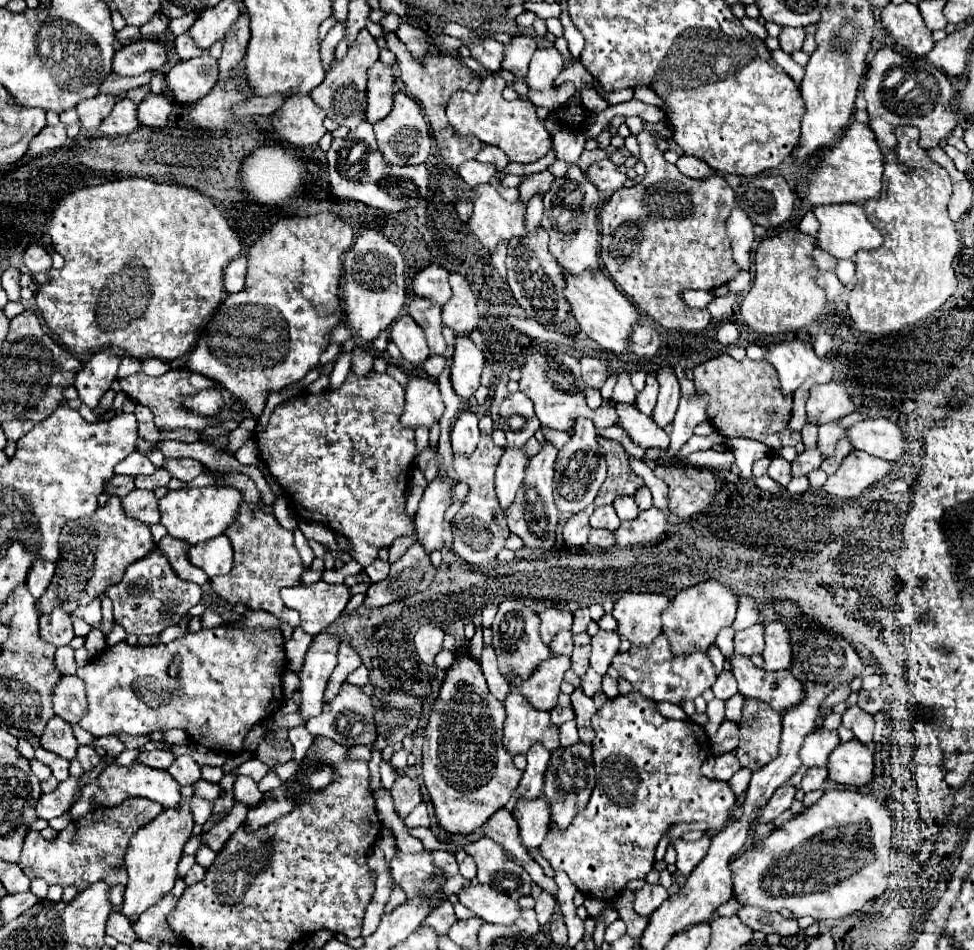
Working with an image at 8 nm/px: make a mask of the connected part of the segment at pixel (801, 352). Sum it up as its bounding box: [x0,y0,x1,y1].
[766,340,835,394]

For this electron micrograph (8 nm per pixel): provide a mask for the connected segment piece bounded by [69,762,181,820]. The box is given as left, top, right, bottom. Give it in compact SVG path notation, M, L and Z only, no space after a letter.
M135 762L127 768L111 764L103 770L103 774L95 782L91 782L89 786L83 788L81 800L69 810L69 814L71 814L73 820L79 820L87 812L93 810L93 802L97 802L99 806L117 806L127 798L149 798L153 802L159 802L163 808L175 808L177 810L179 802L181 802L181 792L179 790L181 790L181 786L165 770L155 770L155 768L143 766L139 762Z

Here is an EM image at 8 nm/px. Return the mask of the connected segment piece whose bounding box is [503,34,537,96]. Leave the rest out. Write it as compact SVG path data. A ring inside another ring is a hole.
M513 36L509 44L505 44L505 56L503 56L503 70L509 70L515 74L515 90L519 96L527 96L529 88L523 82L527 66L531 56L535 54L537 44L531 36Z

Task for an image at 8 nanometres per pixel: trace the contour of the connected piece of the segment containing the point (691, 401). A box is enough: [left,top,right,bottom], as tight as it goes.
[667,396,707,458]

